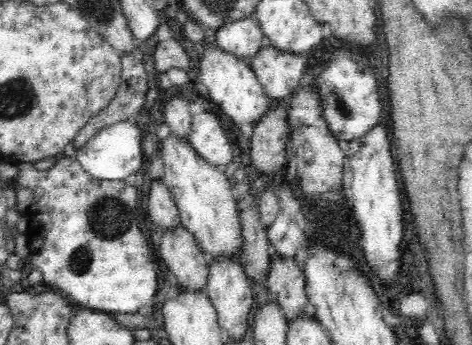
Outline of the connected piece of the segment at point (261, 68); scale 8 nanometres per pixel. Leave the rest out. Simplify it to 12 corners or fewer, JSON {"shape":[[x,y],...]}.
{"shape":[[269,43],[249,62],[271,101],[301,85],[301,53]]}

